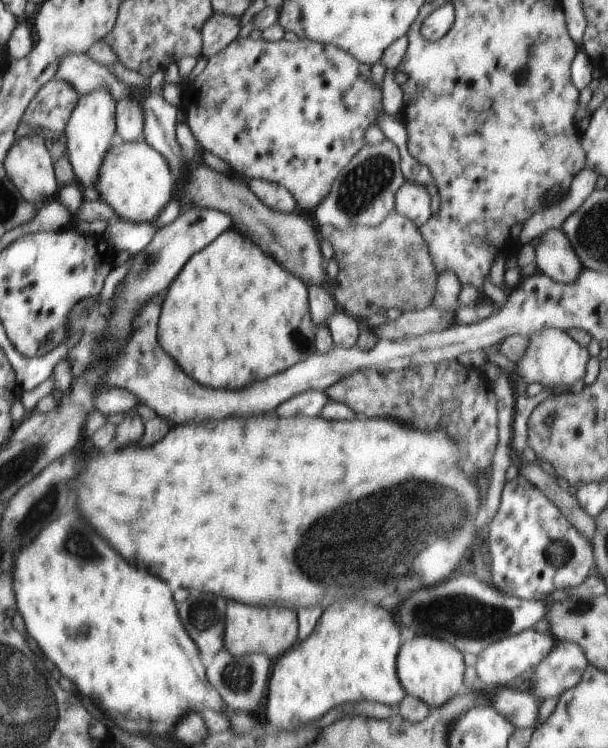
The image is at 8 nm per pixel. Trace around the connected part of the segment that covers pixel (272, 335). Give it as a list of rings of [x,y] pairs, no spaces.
[[[235,228],[226,230],[218,242],[212,242],[192,259],[169,288],[160,322],[160,342],[174,352],[178,362],[186,366],[206,388],[242,390],[242,380],[252,384],[313,356],[316,327],[310,322],[308,292],[302,278],[290,274],[272,255],[262,252],[250,238],[242,238]]]

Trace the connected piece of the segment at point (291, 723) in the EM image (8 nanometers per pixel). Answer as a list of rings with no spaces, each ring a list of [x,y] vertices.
[[[347,599],[332,603],[323,609],[321,617],[310,636],[274,661],[267,681],[267,702],[263,708],[266,723],[278,731],[293,730],[318,721],[332,708],[346,702],[380,702],[397,708],[405,698],[405,688],[398,682],[396,656],[400,648],[400,630],[392,620],[392,614],[380,604],[365,599]]]

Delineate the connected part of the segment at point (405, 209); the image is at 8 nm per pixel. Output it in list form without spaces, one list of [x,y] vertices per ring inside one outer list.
[[[414,181],[406,182],[398,189],[395,209],[414,224],[424,226],[432,216],[432,198],[426,188]]]

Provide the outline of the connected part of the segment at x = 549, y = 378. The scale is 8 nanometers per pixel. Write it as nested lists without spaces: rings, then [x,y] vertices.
[[[550,328],[532,334],[529,338],[530,344],[524,352],[523,357],[516,362],[514,371],[508,374],[514,389],[520,378],[525,380],[527,385],[538,382],[545,388],[558,386],[558,384],[570,386],[570,384],[574,384],[574,382],[578,382],[578,380],[584,378],[584,372],[586,372],[586,364],[590,360],[590,354],[567,331]]]

